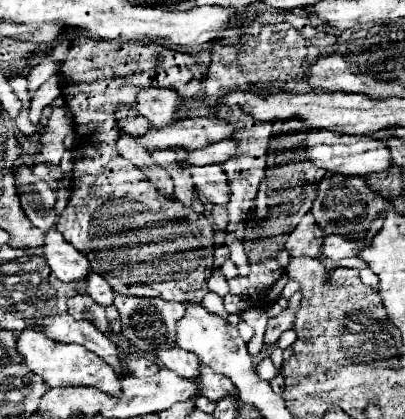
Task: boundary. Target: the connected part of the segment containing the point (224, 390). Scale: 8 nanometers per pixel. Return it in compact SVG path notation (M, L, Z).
M205 364L199 366L199 376L195 382L197 382L197 386L201 386L201 396L211 398L211 400L219 400L223 396L229 396L229 394L235 396L237 394L237 388L233 386L229 376L217 374Z

